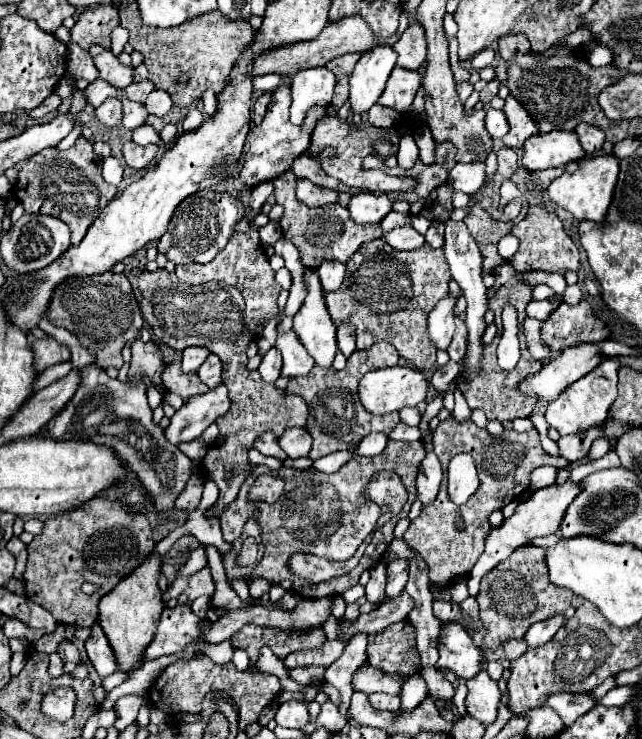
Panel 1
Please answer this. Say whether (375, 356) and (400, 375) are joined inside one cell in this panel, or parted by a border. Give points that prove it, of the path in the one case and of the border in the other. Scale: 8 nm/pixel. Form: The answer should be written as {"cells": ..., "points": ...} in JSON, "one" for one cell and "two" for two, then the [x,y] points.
{"cells":"two","points":[[358,393],[359,382],[367,372],[377,368],[395,367],[401,363]]}

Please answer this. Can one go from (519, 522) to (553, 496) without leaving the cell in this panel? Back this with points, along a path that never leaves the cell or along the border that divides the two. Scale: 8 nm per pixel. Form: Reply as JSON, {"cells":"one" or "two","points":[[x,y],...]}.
{"cells":"one","points":[[537,505]]}

